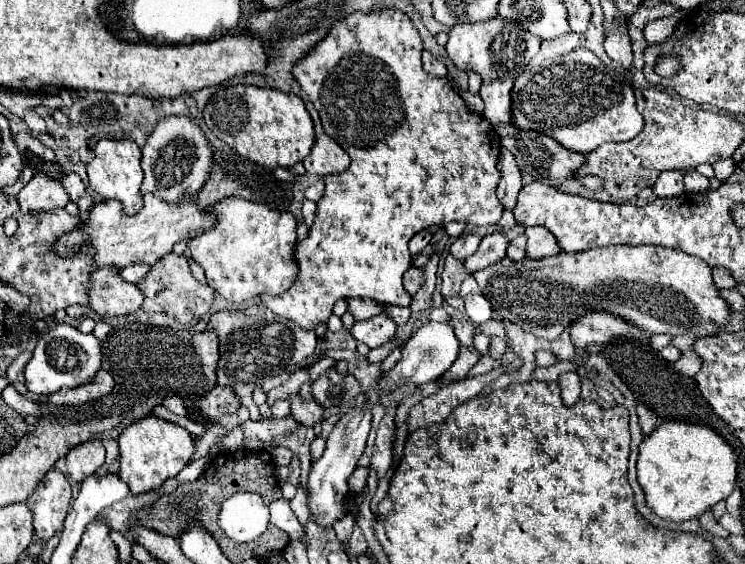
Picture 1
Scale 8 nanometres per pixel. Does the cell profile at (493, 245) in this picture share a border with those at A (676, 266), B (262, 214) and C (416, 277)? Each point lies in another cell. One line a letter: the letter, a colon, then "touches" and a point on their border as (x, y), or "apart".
A: touches (489, 264)
B: apart
C: apart

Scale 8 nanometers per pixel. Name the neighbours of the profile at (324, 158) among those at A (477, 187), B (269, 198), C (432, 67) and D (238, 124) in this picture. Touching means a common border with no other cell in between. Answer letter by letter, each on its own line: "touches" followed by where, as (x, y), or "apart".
A: touches (344, 150)
B: apart
C: apart
D: touches (310, 150)

